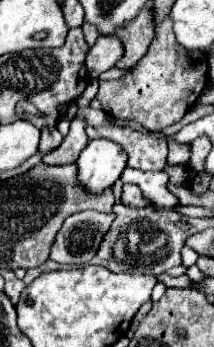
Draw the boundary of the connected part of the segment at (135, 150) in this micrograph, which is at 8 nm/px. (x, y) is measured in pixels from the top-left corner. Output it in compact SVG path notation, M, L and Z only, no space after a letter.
M87 126L85 132L89 140L105 138L105 140L119 144L127 152L129 156L127 166L131 168L137 168L137 170L163 170L165 168L165 162L167 162L167 142L165 140L145 136L127 126L123 128Z

